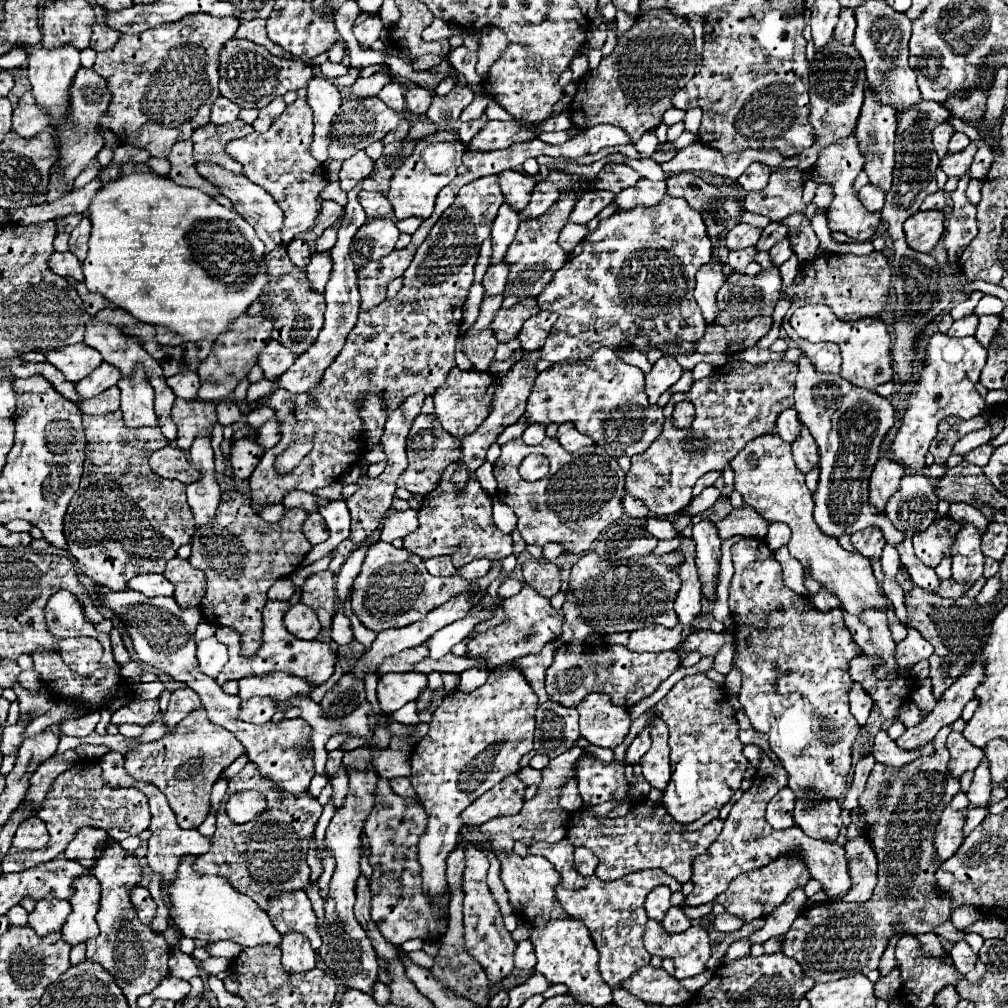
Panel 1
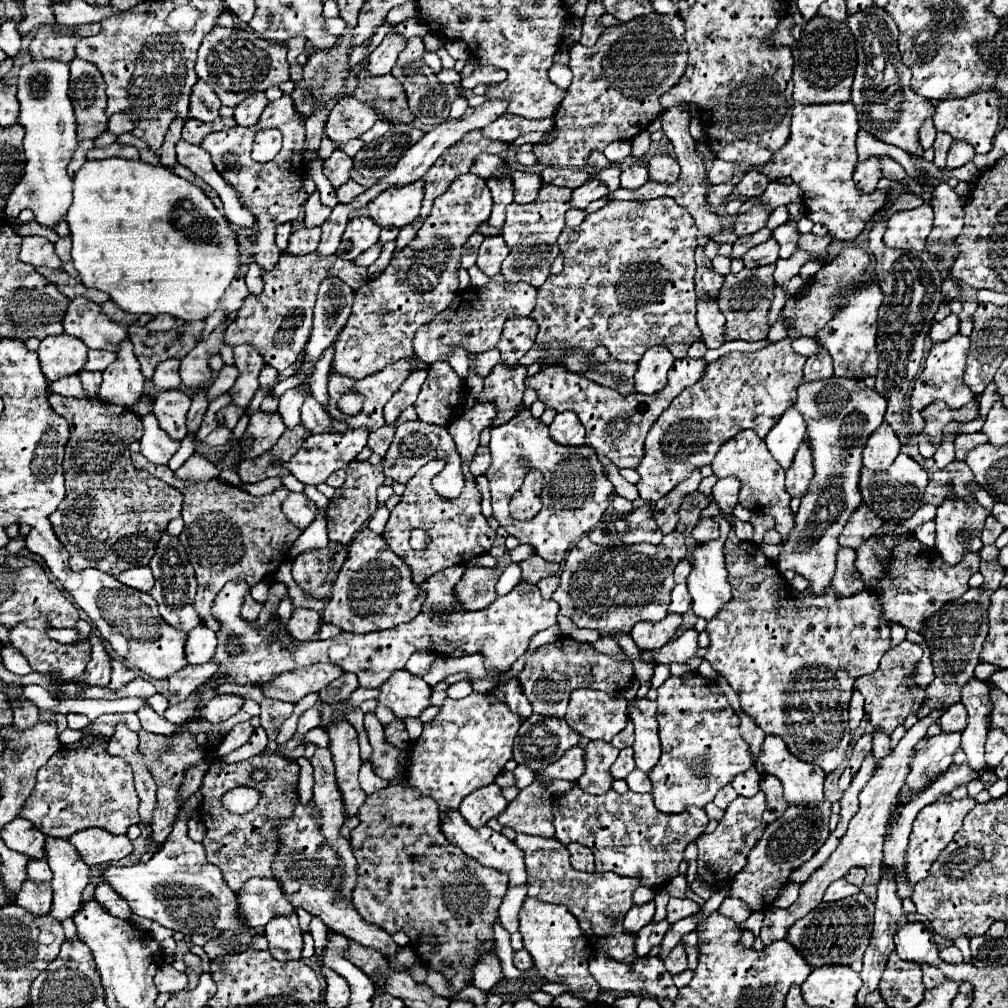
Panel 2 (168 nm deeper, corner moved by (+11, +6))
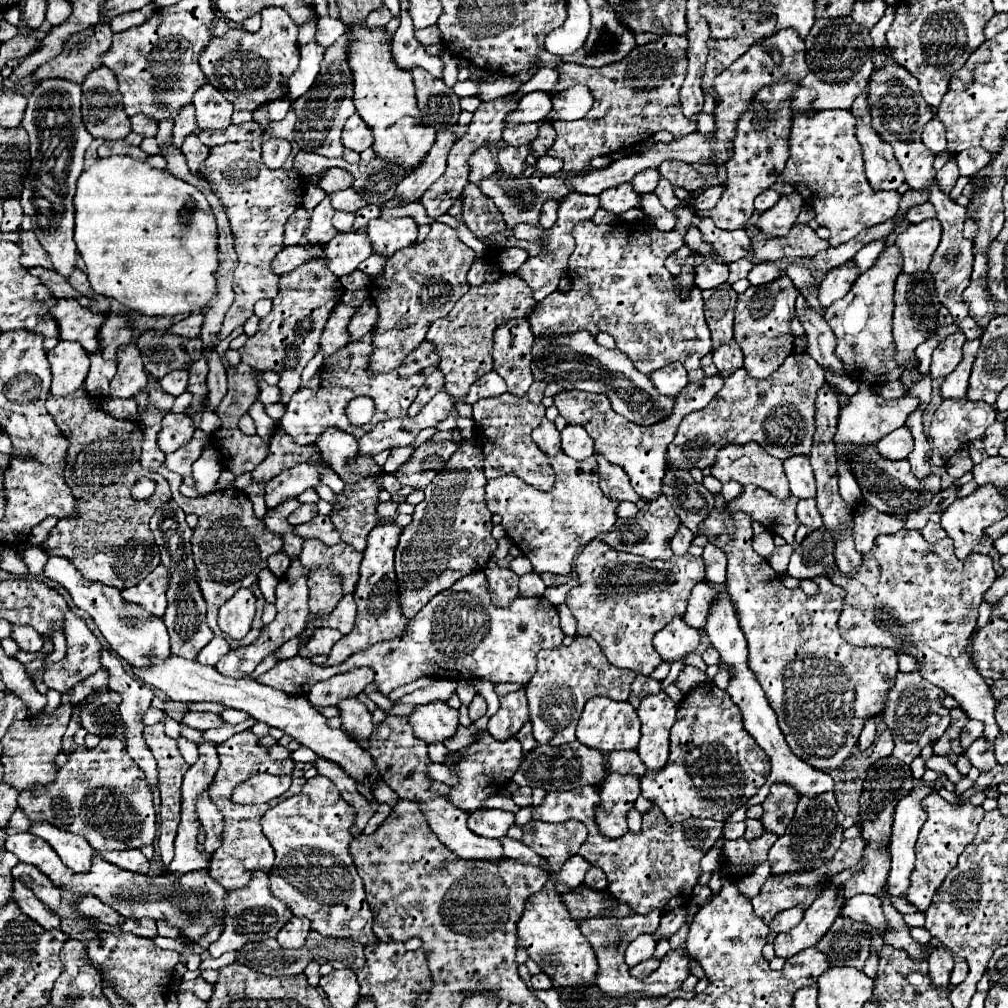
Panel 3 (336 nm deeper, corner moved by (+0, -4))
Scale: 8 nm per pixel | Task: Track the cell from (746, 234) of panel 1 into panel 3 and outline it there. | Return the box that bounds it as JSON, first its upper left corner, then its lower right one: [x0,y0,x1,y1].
[758,191,804,237]

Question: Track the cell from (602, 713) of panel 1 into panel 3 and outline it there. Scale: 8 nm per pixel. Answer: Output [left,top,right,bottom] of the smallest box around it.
[576,697,640,753]

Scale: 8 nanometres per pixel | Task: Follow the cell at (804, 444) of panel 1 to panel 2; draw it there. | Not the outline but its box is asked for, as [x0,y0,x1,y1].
[785,441,813,497]

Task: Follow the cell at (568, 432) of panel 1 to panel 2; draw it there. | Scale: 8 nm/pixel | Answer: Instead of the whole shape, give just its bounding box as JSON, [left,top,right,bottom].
[549,411,585,445]

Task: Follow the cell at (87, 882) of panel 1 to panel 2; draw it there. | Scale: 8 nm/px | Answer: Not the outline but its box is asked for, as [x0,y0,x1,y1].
[47,839,89,921]

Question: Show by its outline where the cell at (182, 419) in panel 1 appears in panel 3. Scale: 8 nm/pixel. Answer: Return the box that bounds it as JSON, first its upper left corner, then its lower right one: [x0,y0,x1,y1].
[156,413,194,453]

